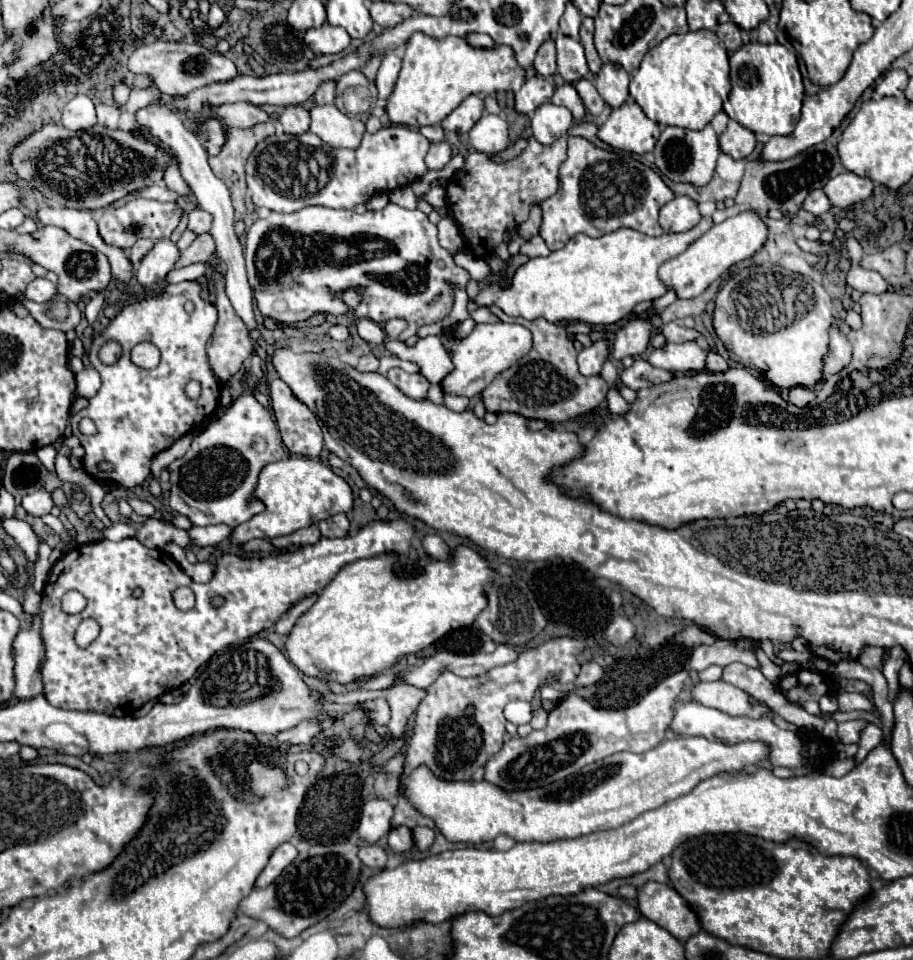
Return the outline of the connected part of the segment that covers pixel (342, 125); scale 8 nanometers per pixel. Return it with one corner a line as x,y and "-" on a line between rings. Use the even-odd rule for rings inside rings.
334,103
312,105
310,131
332,147
358,147
364,135
364,123
344,115

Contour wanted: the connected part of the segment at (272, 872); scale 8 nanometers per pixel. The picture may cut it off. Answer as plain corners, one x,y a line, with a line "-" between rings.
282,843
280,847
276,847
268,859
264,871
256,879
256,887
266,887
268,883
272,883
284,871
284,867
288,867
296,859
296,855
298,855
298,851
292,843

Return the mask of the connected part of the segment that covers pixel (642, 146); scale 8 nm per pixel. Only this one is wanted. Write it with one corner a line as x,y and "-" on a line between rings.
626,101
618,109
612,109
606,123
598,129
598,137
614,149
642,155
654,151
660,137
660,127
644,115
638,103

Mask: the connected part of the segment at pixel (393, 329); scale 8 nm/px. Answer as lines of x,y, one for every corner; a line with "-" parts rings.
392,319
392,321
388,321
388,323
384,325
384,331
386,331
386,335
388,335
390,339
398,337
404,329
406,329
406,321
404,321
404,319

